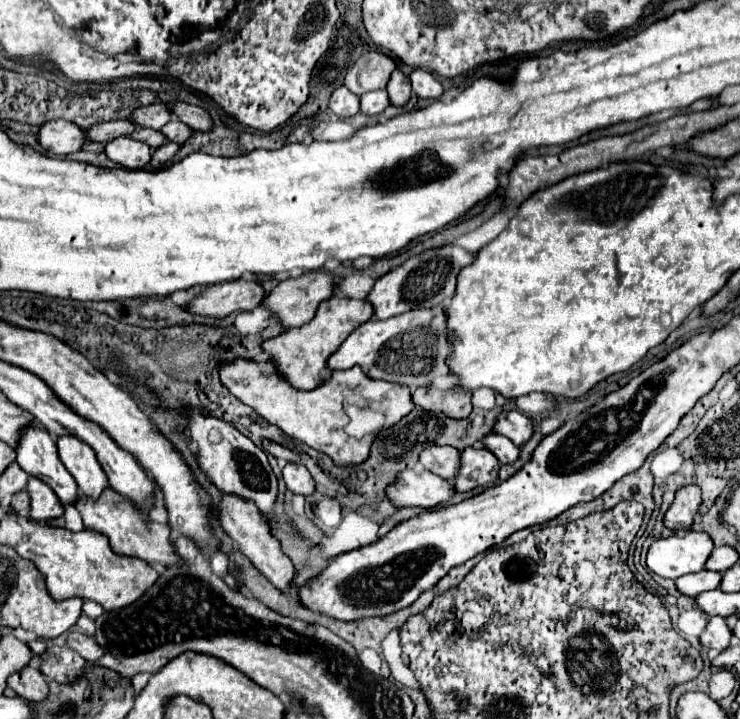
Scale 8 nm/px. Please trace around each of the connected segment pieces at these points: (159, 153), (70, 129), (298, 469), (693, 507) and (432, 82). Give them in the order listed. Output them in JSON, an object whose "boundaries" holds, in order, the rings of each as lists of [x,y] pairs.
{"boundaries":[[[[165,142],[163,146],[159,146],[159,148],[153,150],[153,156],[151,156],[151,162],[149,162],[149,164],[151,164],[153,168],[163,168],[165,162],[175,156],[177,150],[179,150],[179,146],[177,146],[175,142]]],[[[49,120],[39,128],[37,140],[47,152],[65,156],[81,150],[81,146],[85,144],[85,134],[69,120]]],[[[287,464],[283,468],[283,480],[293,494],[309,496],[315,490],[315,482],[303,464]]],[[[683,486],[677,490],[673,504],[665,512],[665,526],[669,530],[689,530],[695,514],[699,512],[701,506],[701,490],[693,486]]],[[[413,70],[411,84],[413,84],[413,92],[425,100],[437,100],[443,94],[441,82],[427,70]]]]}

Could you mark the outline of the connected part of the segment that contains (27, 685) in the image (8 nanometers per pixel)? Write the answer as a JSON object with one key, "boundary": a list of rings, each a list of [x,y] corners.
{"boundary":[[[25,666],[21,672],[15,672],[7,678],[7,686],[15,690],[17,696],[29,700],[29,702],[39,702],[45,700],[49,694],[49,684],[47,678],[31,666]]]}

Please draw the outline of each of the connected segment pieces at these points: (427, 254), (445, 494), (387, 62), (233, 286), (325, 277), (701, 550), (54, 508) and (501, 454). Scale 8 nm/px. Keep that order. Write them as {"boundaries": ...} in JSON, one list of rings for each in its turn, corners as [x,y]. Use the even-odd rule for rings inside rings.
{"boundaries":[[[[445,244],[437,250],[425,250],[413,258],[409,258],[405,264],[397,266],[395,270],[381,276],[371,294],[367,296],[375,308],[375,318],[385,320],[391,316],[399,316],[403,312],[415,310],[415,308],[431,308],[437,304],[447,304],[455,294],[455,282],[457,274],[473,262],[475,254],[467,252],[465,248],[457,244]]],[[[405,470],[401,472],[393,484],[385,488],[385,498],[395,508],[419,506],[419,508],[433,508],[441,502],[447,502],[453,496],[453,486],[433,472],[423,470]]],[[[367,52],[357,60],[357,64],[347,72],[345,86],[357,96],[381,90],[387,86],[391,72],[397,68],[395,60],[383,52]]],[[[233,280],[229,284],[217,284],[213,288],[205,288],[193,300],[189,300],[183,308],[197,316],[209,318],[225,318],[231,312],[241,312],[255,308],[263,300],[263,288],[253,280]]],[[[313,270],[313,272],[301,274],[299,278],[289,278],[285,282],[279,282],[277,288],[271,292],[271,296],[263,304],[269,304],[269,308],[273,308],[273,314],[281,318],[285,328],[303,326],[313,320],[319,304],[333,296],[333,288],[335,288],[335,278],[331,274],[321,272],[321,270]]],[[[683,532],[655,540],[647,552],[647,566],[661,578],[677,580],[683,574],[701,572],[713,542],[705,532]]],[[[29,476],[25,492],[29,494],[29,500],[31,500],[31,518],[33,520],[47,522],[47,520],[63,516],[63,510],[65,510],[63,504],[57,500],[55,492],[39,478]]],[[[495,432],[483,436],[483,438],[481,438],[481,444],[483,444],[489,452],[493,452],[501,464],[511,464],[511,462],[515,462],[517,456],[519,456],[519,448],[517,448],[509,438],[505,438],[505,436],[501,436],[501,434],[495,434]]]]}

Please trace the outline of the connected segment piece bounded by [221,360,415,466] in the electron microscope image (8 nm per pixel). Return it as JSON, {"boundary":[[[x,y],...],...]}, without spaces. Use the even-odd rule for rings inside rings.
{"boundary":[[[235,360],[233,364],[221,366],[221,382],[229,388],[229,392],[241,400],[243,404],[251,406],[259,416],[263,416],[269,424],[279,426],[285,434],[305,442],[307,446],[329,454],[337,466],[353,466],[361,464],[369,456],[369,444],[373,438],[351,438],[345,434],[347,426],[347,404],[355,406],[375,406],[387,418],[385,424],[391,426],[399,422],[409,410],[415,408],[409,388],[401,384],[373,380],[359,366],[351,370],[337,370],[329,380],[325,380],[315,390],[297,390],[293,388],[271,364],[257,364],[247,360]]]}

